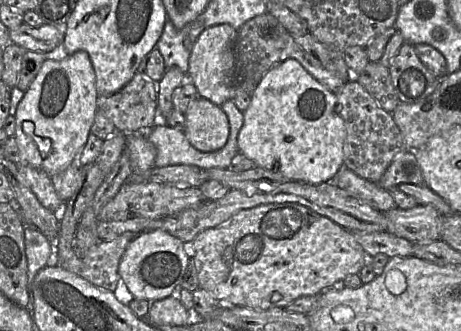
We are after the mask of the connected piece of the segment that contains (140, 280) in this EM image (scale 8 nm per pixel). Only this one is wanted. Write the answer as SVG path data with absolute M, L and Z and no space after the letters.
M164 230L143 231L127 246L119 263L119 276L128 294L133 298L154 302L172 296L174 289L180 286L190 257L184 249L184 242Z

